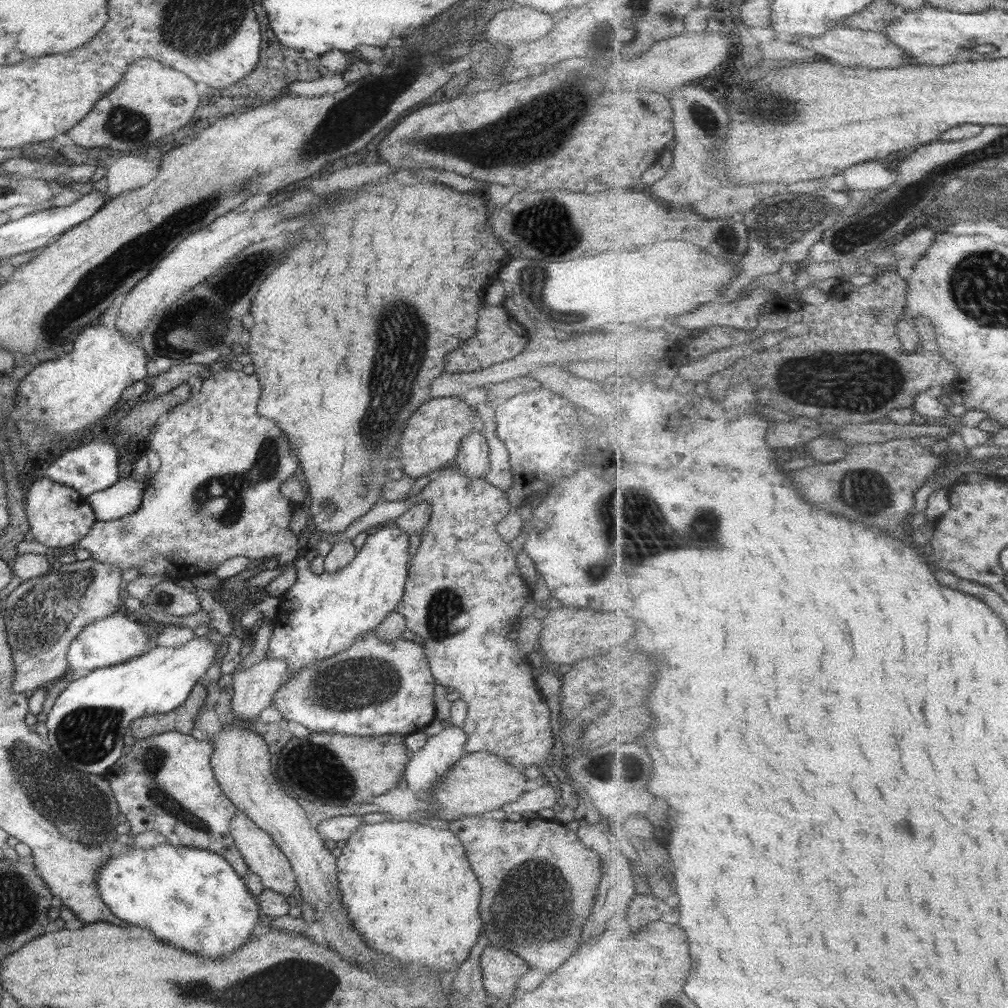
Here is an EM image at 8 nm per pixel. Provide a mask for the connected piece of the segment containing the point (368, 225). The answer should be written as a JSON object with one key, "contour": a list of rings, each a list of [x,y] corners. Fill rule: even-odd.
{"contour":[[[425,179],[419,180],[419,182],[421,184],[405,186],[401,190],[395,190],[393,186],[379,182],[375,186],[363,188],[363,192],[367,196],[329,196],[333,200],[333,204],[329,208],[321,208],[321,210],[313,212],[309,218],[305,218],[305,224],[303,224],[305,240],[301,240],[297,244],[297,248],[285,256],[285,260],[273,270],[273,274],[269,274],[265,278],[265,282],[259,286],[257,294],[254,294],[252,298],[253,302],[251,302],[249,312],[251,318],[255,320],[255,328],[249,329],[243,343],[244,352],[248,354],[250,363],[254,366],[254,375],[259,380],[259,388],[261,388],[256,413],[267,420],[273,420],[279,426],[279,430],[283,432],[284,439],[290,446],[290,452],[297,459],[301,481],[307,486],[307,501],[303,507],[309,515],[310,526],[321,532],[321,535],[339,534],[344,528],[347,528],[348,524],[371,511],[377,502],[381,502],[381,487],[389,480],[386,474],[388,470],[385,467],[386,460],[389,460],[389,457],[393,460],[398,456],[397,447],[404,429],[403,424],[413,414],[413,411],[430,398],[432,380],[445,371],[443,364],[445,354],[453,352],[460,344],[476,334],[478,310],[482,304],[484,291],[497,281],[497,272],[509,261],[505,258],[510,258],[505,256],[507,251],[495,240],[492,228],[487,224],[488,218],[485,216],[491,212],[491,206],[487,203],[485,195],[476,191],[453,192],[453,188]],[[437,232],[439,234],[447,232],[447,246],[449,246],[449,242],[455,242],[453,250],[447,250],[447,248],[427,250],[429,248],[427,238],[435,236]]]}

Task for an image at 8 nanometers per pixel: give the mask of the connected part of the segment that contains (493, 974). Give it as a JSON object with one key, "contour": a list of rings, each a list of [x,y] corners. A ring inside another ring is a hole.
{"contour":[[[487,945],[479,958],[482,986],[487,995],[499,1001],[510,997],[521,974],[527,972],[527,964],[515,958],[509,950]]]}

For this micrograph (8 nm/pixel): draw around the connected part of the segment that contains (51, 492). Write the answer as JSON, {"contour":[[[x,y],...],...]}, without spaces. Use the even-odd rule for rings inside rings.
{"contour":[[[45,478],[35,480],[25,497],[25,517],[29,532],[35,542],[47,548],[63,548],[77,543],[95,522],[94,513],[87,505],[86,498],[71,488],[51,482]]]}

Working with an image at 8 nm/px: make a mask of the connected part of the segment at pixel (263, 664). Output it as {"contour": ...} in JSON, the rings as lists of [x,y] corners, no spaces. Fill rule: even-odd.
{"contour":[[[282,658],[261,659],[251,668],[233,672],[231,714],[236,722],[253,721],[263,708],[272,705],[273,695],[286,682],[286,664]]]}

